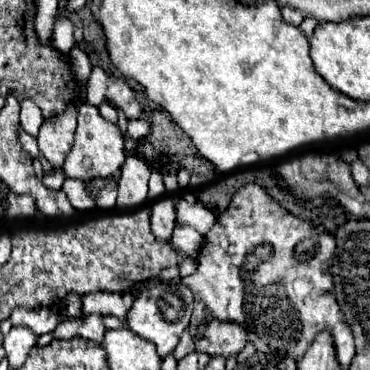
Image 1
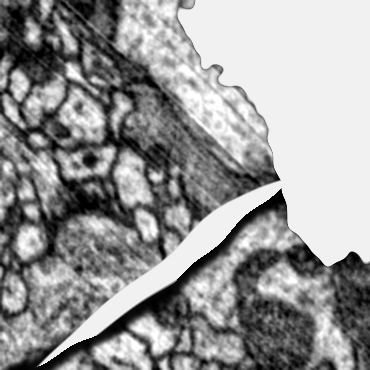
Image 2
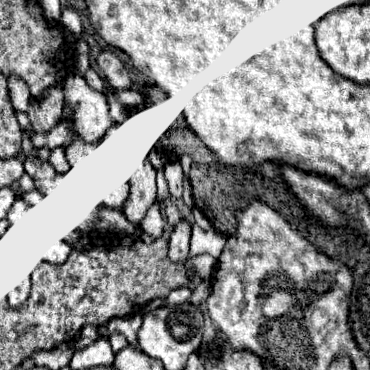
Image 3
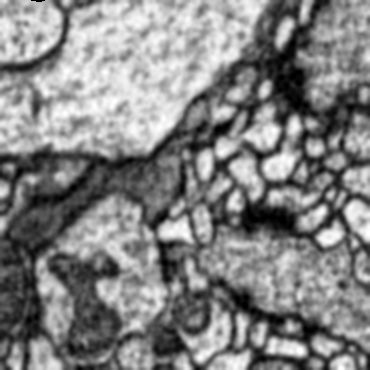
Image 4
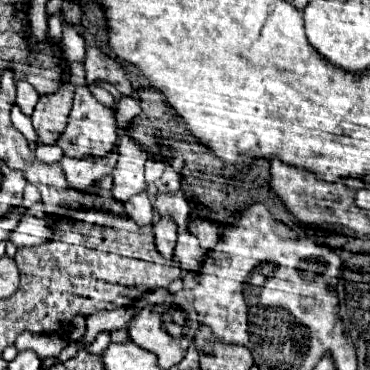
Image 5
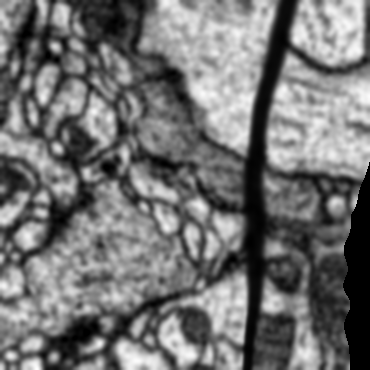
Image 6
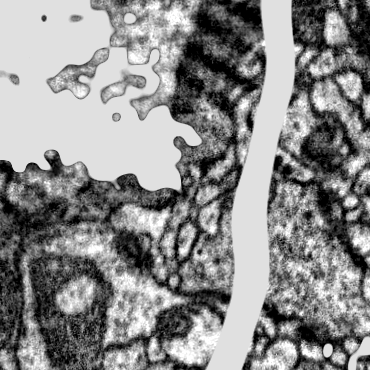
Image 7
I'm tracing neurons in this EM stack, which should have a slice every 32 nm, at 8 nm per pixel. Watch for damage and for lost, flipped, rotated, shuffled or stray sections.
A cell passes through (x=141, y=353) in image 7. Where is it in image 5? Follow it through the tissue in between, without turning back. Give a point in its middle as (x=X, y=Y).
(x=216, y=359)

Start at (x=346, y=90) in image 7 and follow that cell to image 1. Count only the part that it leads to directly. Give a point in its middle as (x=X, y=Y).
(x=30, y=119)

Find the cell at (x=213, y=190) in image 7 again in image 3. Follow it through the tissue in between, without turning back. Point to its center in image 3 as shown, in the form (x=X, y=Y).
(x=141, y=181)

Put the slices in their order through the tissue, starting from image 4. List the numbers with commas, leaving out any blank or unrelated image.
4, 3, 1, 5, 2, 6, 7

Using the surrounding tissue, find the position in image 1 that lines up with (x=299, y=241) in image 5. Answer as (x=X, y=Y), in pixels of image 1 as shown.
(x=295, y=223)

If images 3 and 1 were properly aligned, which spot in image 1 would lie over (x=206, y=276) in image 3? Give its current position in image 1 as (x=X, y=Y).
(x=193, y=252)

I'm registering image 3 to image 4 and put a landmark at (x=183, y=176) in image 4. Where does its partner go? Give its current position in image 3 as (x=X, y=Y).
(x=192, y=183)

